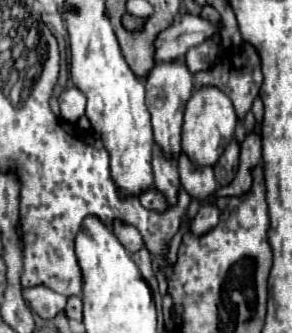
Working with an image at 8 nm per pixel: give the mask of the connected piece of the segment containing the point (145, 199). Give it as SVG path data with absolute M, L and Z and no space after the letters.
M155 188L147 190L145 194L141 194L139 200L141 200L143 208L147 208L147 210L159 210L159 212L163 212L163 210L169 208L167 202L165 202L165 198L163 198L163 194L159 194Z

